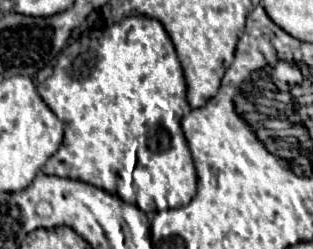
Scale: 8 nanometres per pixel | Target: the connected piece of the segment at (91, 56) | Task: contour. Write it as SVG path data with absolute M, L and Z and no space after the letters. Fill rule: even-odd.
M130 16L130 18L124 18L122 22L118 22L118 24L114 24L114 26L110 26L110 28L104 28L104 30L90 30L90 32L86 32L86 34L82 34L78 40L72 40L64 50L62 50L62 54L58 56L58 62L56 62L56 66L54 66L54 74L42 84L42 86L38 86L38 94L42 96L42 100L48 104L48 108L64 122L64 142L62 142L62 148L44 164L44 172L46 174L54 174L54 176L64 176L64 178L72 178L72 180L82 180L82 182L88 182L88 184L94 184L94 186L98 186L98 188L102 188L102 190L106 190L106 192L110 192L110 194L116 194L116 188L118 188L118 156L122 156L122 140L126 142L126 146L130 146L130 148L136 148L136 162L134 162L134 170L132 170L132 186L130 186L130 190L132 190L132 196L128 196L128 198L122 198L123 201L136 204L138 208L140 208L144 212L149 212L147 216L149 217L149 221L151 222L151 231L152 231L152 220L156 218L156 214L158 212L164 212L164 210L170 208L178 208L178 206L186 206L192 198L194 198L194 194L197 191L197 176L196 176L196 168L194 168L194 162L192 162L192 156L190 156L190 150L188 150L188 144L186 144L186 138L184 138L184 132L182 132L182 128L180 128L180 120L182 120L182 114L184 114L184 106L186 106L186 82L184 82L184 74L182 74L182 66L180 66L180 60L178 60L178 56L176 56L176 50L174 50L174 44L172 44L172 40L170 40L170 36L166 34L166 30L164 30L164 26L158 22L158 20L154 20L154 18L148 18L148 16ZM154 124L158 124L158 148L150 148L150 142L148 142L148 132L150 132L150 128L154 128ZM130 128L134 128L134 132L138 132L138 128L142 128L142 134L140 134L140 142L136 140L136 134L132 134L130 132Z

